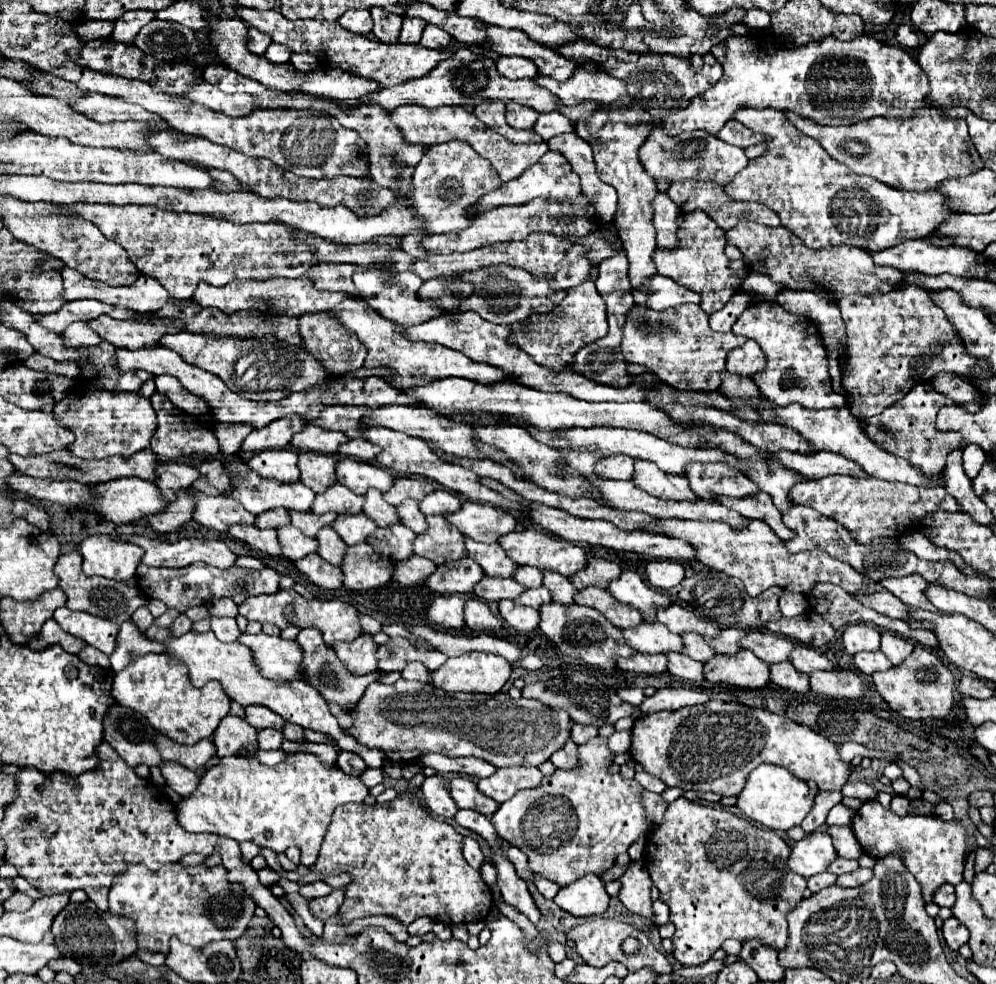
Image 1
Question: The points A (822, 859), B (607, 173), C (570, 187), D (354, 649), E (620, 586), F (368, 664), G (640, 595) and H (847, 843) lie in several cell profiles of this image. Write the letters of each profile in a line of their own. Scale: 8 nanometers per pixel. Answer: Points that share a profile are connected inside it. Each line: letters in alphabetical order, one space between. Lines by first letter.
A
B
C
D F
E G
H

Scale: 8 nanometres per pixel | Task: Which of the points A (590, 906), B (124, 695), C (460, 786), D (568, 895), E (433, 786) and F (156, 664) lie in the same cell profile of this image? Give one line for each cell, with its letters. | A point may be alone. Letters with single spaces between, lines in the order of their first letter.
A D
B F
C
E

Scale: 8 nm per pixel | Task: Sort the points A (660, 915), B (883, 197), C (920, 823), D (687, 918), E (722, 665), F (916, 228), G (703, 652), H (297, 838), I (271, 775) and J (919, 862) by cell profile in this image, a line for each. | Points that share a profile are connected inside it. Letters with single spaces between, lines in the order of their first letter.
A
B F
C J
D
E
G
H I

